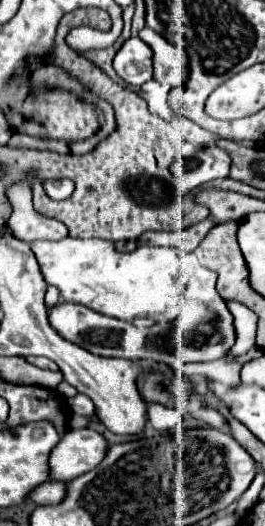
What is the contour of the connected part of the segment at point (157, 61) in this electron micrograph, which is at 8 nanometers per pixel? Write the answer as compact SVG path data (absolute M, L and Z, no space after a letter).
M143 28L139 38L153 50L153 79L169 86L179 86L185 82L185 52L167 42L161 34L151 28Z

